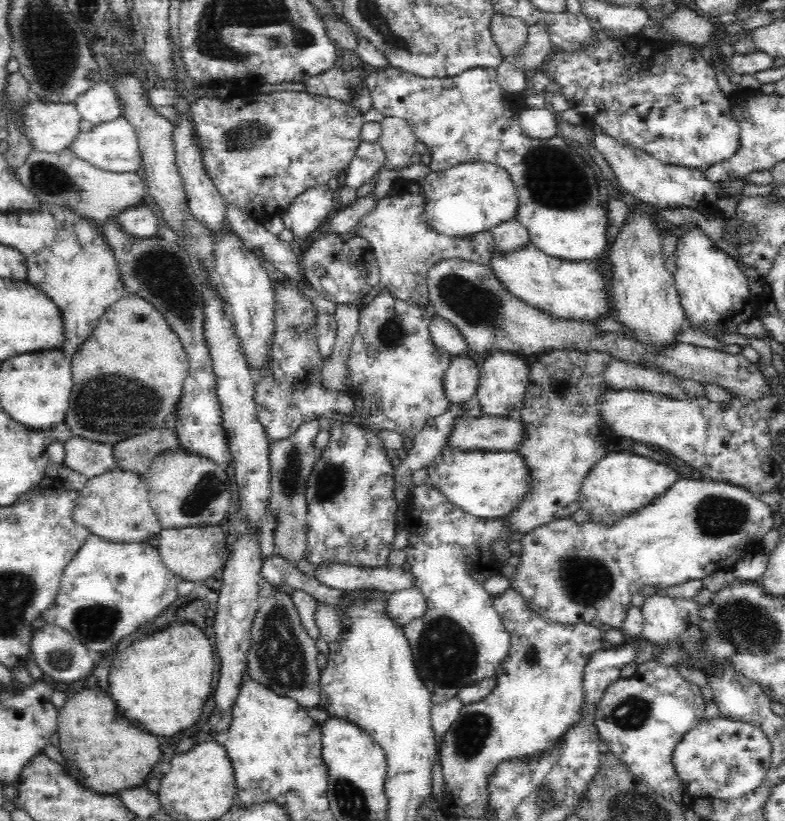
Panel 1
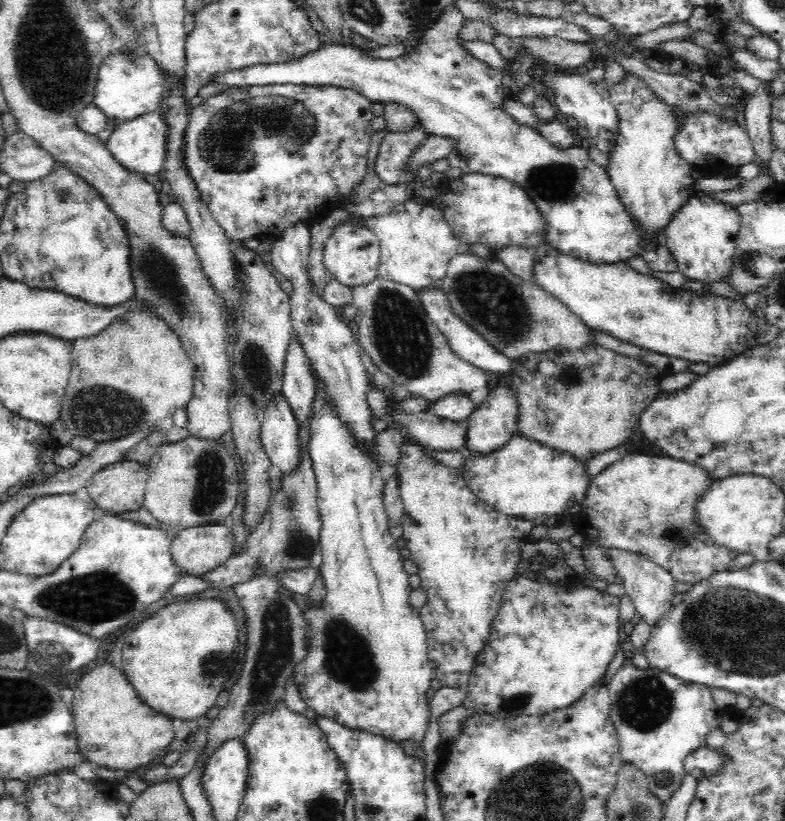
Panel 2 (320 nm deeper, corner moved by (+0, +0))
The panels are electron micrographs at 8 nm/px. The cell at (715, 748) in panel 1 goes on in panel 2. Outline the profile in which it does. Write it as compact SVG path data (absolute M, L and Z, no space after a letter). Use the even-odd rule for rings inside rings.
M706 744L696 748L692 754L688 754L683 761L686 774L696 779L712 779L727 766L730 766L729 755L726 751L719 751L715 747Z

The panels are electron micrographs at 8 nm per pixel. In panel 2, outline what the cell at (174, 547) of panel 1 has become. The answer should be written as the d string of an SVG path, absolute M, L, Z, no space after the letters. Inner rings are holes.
M222 524L194 526L176 533L171 555L185 575L203 576L235 554L231 528Z

